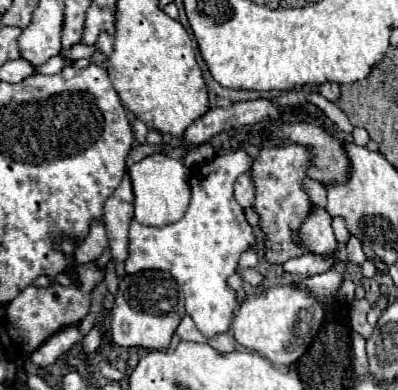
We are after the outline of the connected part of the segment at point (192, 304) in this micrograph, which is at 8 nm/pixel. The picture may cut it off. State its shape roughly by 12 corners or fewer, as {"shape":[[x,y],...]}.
{"shape":[[244,151],[192,171],[172,225],[130,225],[126,273],[162,269],[210,339],[228,333],[226,277],[254,245],[232,185]]}

